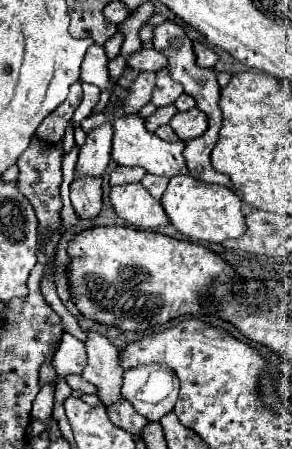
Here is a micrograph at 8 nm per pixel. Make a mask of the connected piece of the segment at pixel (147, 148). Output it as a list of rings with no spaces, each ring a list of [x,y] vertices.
[[[102,109],[100,113],[94,113],[86,119],[82,119],[80,127],[84,133],[94,131],[96,127],[104,125],[104,123],[112,123],[114,127],[114,137],[112,137],[112,159],[118,165],[138,165],[144,167],[148,173],[152,175],[164,175],[164,177],[174,177],[180,173],[188,173],[182,151],[184,151],[184,141],[178,143],[166,143],[160,137],[156,137],[154,133],[146,131],[144,127],[144,119],[140,115],[114,115],[110,109]]]

